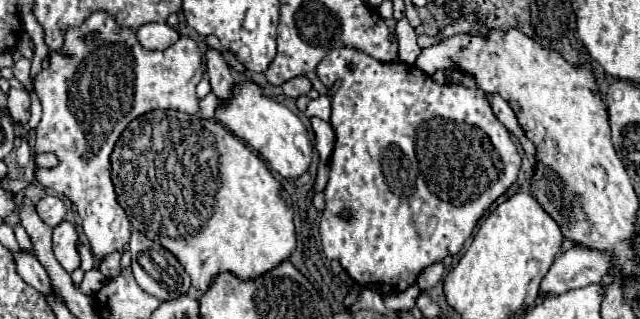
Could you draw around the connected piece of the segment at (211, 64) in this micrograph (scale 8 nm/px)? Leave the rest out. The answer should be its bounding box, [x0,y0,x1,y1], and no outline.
[204,47,238,97]

